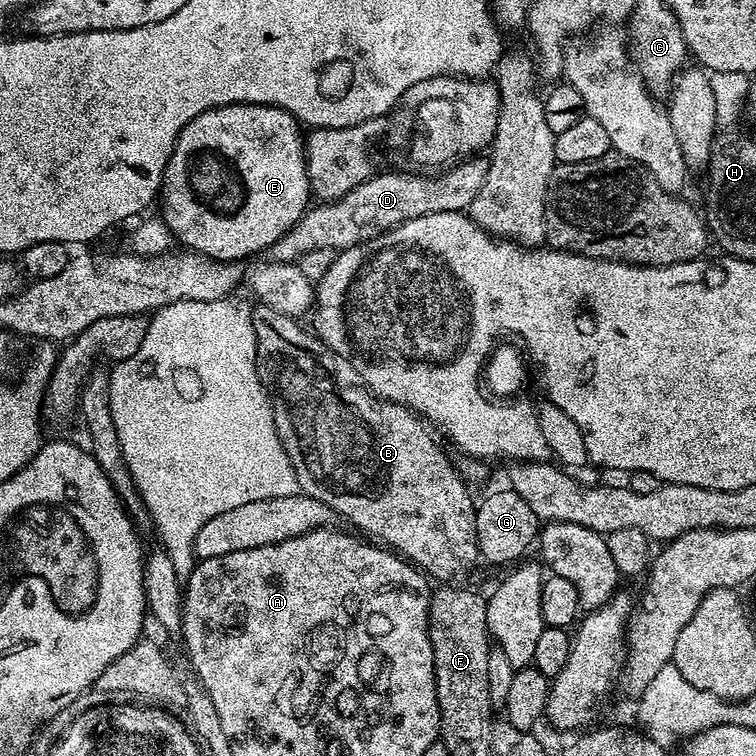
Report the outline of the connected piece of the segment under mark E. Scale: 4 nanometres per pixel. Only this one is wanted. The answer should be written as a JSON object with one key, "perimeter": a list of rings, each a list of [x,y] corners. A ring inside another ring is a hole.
{"perimeter":[[[227,104],[221,108],[211,108],[198,118],[194,118],[182,129],[184,140],[176,140],[173,154],[176,160],[170,160],[164,171],[164,182],[160,186],[159,199],[164,200],[162,219],[168,225],[173,237],[180,240],[187,249],[202,253],[218,261],[243,261],[243,256],[252,256],[255,252],[268,250],[276,240],[286,235],[303,218],[310,202],[308,186],[308,167],[304,161],[305,137],[300,136],[302,125],[296,117],[281,108],[271,108],[268,104]],[[196,148],[220,148],[220,152],[228,152],[236,164],[240,164],[240,172],[244,172],[244,180],[248,180],[248,204],[244,204],[244,212],[236,216],[236,220],[216,220],[216,216],[208,216],[200,204],[192,204],[192,196],[188,196],[188,184],[184,184],[184,164],[188,164],[188,156],[196,152]]]}

